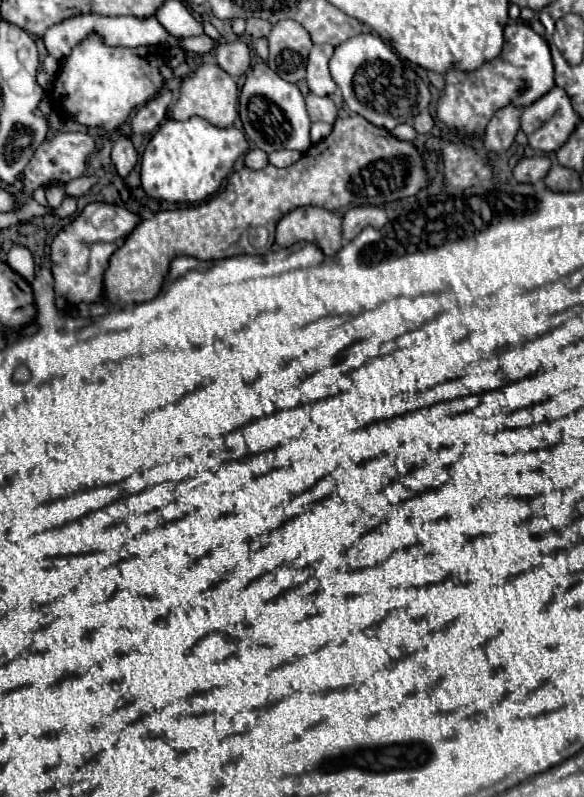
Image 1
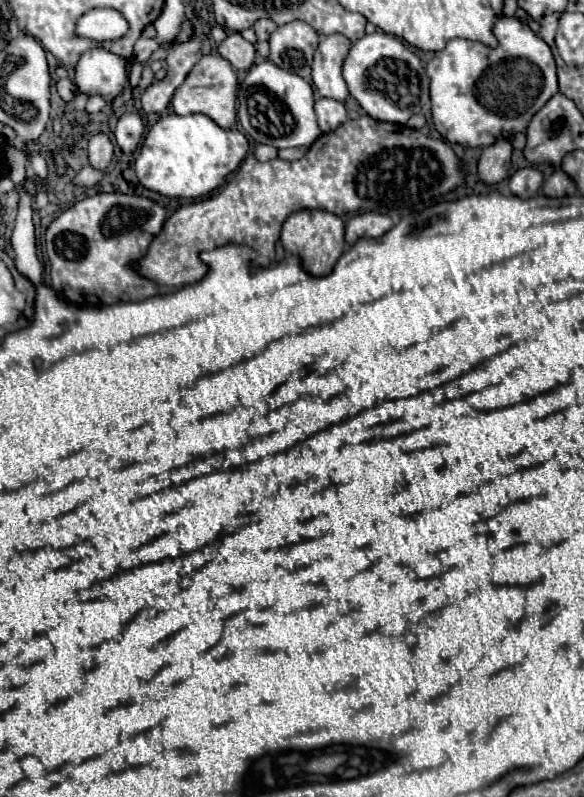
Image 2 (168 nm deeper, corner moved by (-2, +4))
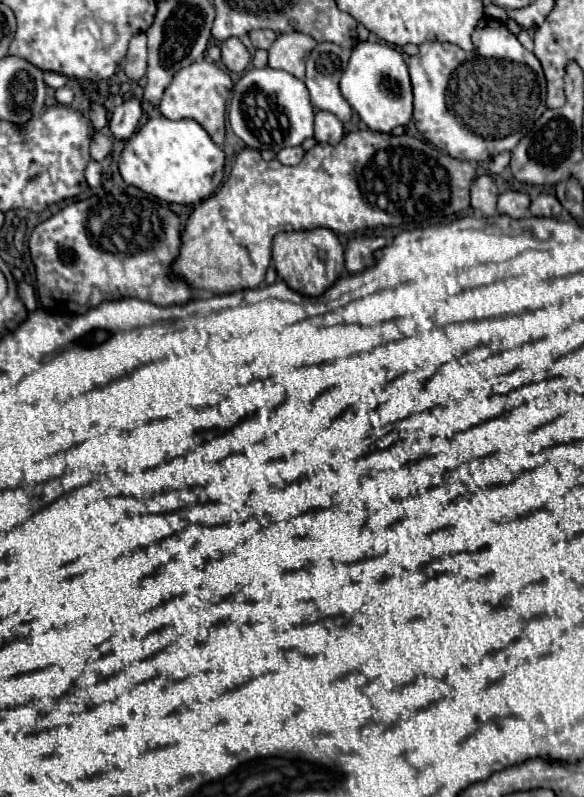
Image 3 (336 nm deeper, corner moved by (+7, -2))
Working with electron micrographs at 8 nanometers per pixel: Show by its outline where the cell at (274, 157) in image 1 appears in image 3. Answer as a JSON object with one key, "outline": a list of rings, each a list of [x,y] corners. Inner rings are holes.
{"outline":[[[292,146],[292,148],[284,148],[284,150],[278,152],[278,160],[280,160],[282,164],[286,164],[286,166],[298,164],[298,162],[302,160],[302,156],[304,156],[302,146]]]}

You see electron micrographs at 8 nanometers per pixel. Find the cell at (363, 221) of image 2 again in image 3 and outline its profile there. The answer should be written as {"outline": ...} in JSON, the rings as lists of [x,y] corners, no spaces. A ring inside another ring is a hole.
{"outline":[[[370,236],[370,238],[354,238],[346,246],[346,272],[356,274],[364,268],[370,268],[374,264],[374,252],[384,248],[386,240],[382,236]]]}

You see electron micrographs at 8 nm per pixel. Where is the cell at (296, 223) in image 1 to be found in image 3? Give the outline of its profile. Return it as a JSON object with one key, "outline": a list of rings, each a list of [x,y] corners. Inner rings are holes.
{"outline":[[[316,228],[302,232],[282,232],[274,238],[272,264],[282,282],[294,292],[310,298],[322,296],[344,274],[344,248],[332,230]]]}

